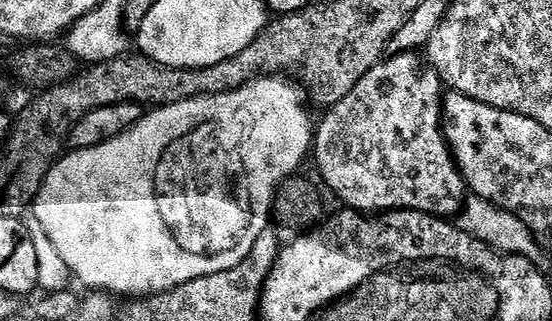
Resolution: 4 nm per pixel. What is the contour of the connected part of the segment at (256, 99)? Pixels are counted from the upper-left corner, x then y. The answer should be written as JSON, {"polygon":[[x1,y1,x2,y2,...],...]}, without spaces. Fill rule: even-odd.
{"polygon":[[262,77,227,93,200,95,191,101,179,101,175,105,152,108,148,113,142,114,137,124,124,131,119,137,103,145,95,145,91,149,70,150,62,154,47,173,37,194,37,202,31,208,31,215,37,218,42,233,49,238,46,239,48,246,57,250,59,257,63,257,74,280,78,279,79,282,86,283,86,288,107,291,114,297,158,295,160,291,170,291,187,281,195,281,211,273,223,273,227,269,235,269,235,265,239,265,251,253,253,243,258,237,255,229,247,229,246,233,245,227,261,225,264,219,268,220,272,216,275,210,277,188,285,180,294,178,300,172,297,170,300,169,301,162,304,161,305,155,307,159,310,154,315,127,312,122,309,124,308,110,310,111,307,106,306,92,296,82,285,77],[247,171,249,171,249,183,241,177,243,173,247,175],[251,199,253,199,253,222,247,221,247,215,251,217]]}

